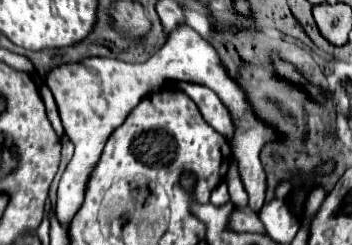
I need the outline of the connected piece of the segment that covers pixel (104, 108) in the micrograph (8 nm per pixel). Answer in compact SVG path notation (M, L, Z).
M179 24L169 34L165 46L159 52L155 52L145 64L127 64L117 58L91 56L91 58L83 58L81 62L67 62L67 64L53 66L47 72L45 84L53 92L53 98L57 100L57 110L65 134L75 146L75 158L69 162L67 170L63 172L59 182L59 192L57 192L55 212L63 228L69 226L69 222L73 220L75 212L83 202L85 184L89 180L93 166L99 160L99 154L109 134L127 118L131 108L137 106L141 98L151 94L151 90L159 90L159 86L163 86L165 80L179 82L181 78L211 88L229 110L229 116L235 126L231 148L233 148L241 182L249 194L249 208L255 212L261 210L261 206L265 204L266 175L259 162L259 152L265 144L277 142L281 134L253 112L245 88L235 78L229 76L217 50L207 40L203 40L193 28L189 28L187 24Z

